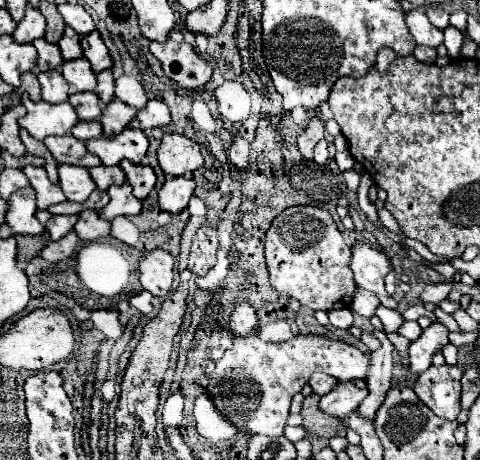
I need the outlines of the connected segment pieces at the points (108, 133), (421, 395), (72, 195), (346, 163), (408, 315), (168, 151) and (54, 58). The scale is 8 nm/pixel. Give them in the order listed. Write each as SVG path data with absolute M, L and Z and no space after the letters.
M112 99L100 117L102 129L104 129L104 137L116 137L124 127L128 127L128 123L136 117L136 109L132 109L130 105L124 105L122 101Z
M430 367L424 371L416 383L414 393L418 399L428 405L438 417L454 421L460 413L460 377L464 369L462 367Z
M58 165L58 175L60 175L60 187L68 201L82 203L96 189L96 183L92 181L90 173L76 165Z
M348 149L346 151L342 151L342 153L336 153L334 155L334 161L336 161L336 165L338 165L338 169L340 171L346 171L346 169L352 169L354 167L354 157L348 153Z
M415 304L402 313L404 321L417 321L421 316L427 316L435 321L432 312L425 309L423 304Z
M168 133L158 147L158 163L166 175L190 177L196 171L196 165L204 165L204 157L198 143L184 135Z
M36 39L32 41L32 45L36 47L38 51L38 59L36 59L36 67L40 71L48 71L48 69L56 69L58 65L62 65L62 57L60 57L60 49L58 45L52 45L44 39Z

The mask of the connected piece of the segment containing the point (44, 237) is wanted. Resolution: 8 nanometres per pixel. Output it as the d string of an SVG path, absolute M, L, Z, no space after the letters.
M45 231L42 235L18 235L18 255L16 259L20 263L28 263L32 257L36 257L40 253L40 249L50 241L50 235Z

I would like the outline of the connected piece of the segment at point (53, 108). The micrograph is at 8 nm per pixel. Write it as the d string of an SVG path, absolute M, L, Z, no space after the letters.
M22 93L22 105L26 107L26 115L18 119L18 125L28 129L28 133L40 141L48 135L66 135L78 123L78 115L68 101L58 105L46 101L34 103Z

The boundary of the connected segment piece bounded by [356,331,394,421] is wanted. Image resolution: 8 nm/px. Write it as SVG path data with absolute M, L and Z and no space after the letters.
M374 331L376 339L380 339L382 347L372 351L370 355L370 369L366 373L366 383L368 383L368 397L362 401L362 405L356 409L358 415L366 421L374 421L378 407L384 403L386 393L392 387L392 343L388 341L384 331Z

